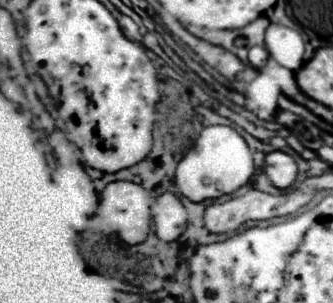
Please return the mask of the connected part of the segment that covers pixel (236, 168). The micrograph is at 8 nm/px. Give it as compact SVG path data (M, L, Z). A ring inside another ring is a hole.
M207 126L199 134L193 150L189 150L177 166L175 184L183 196L191 202L217 200L225 194L233 194L237 188L249 182L255 172L253 154L247 142L231 126Z

